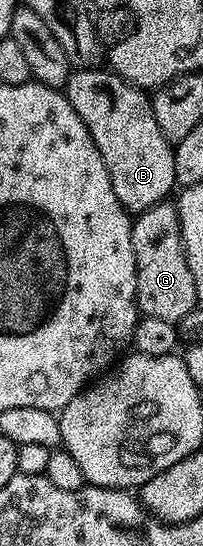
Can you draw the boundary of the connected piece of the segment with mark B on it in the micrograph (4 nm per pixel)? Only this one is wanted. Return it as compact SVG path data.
M103 67L75 69L67 78L65 92L69 103L73 103L73 111L81 115L81 123L85 123L97 151L101 151L105 171L109 171L109 183L113 183L113 195L117 195L121 207L125 207L132 215L138 215L156 205L158 201L168 200L172 196L171 189L176 188L173 171L175 150L172 142L167 141L165 135L161 135L161 127L157 127L151 97L144 90L130 85L122 77L118 77L113 71L108 71Z

